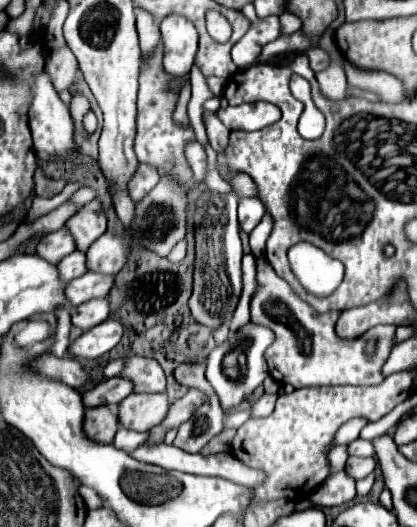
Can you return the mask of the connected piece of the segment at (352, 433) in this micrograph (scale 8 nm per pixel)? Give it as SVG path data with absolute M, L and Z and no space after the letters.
M357 420L357 422L347 422L347 424L343 424L343 426L337 430L337 436L333 438L333 444L329 444L329 448L337 446L337 444L349 444L349 442L357 440L363 424L365 424L365 420Z

